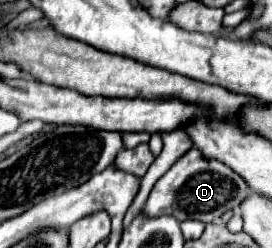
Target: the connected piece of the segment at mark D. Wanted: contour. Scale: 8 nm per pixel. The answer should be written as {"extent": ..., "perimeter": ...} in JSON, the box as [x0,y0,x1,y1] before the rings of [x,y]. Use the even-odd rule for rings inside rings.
{"extent":[142,148,248,224],"perimeter":[[[190,148],[184,156],[180,156],[172,168],[154,184],[148,202],[142,208],[142,214],[148,218],[158,216],[174,216],[178,222],[184,220],[200,220],[204,224],[220,220],[226,210],[238,206],[248,194],[248,186],[242,178],[234,174],[226,164],[218,160],[206,160],[196,148]]]}

